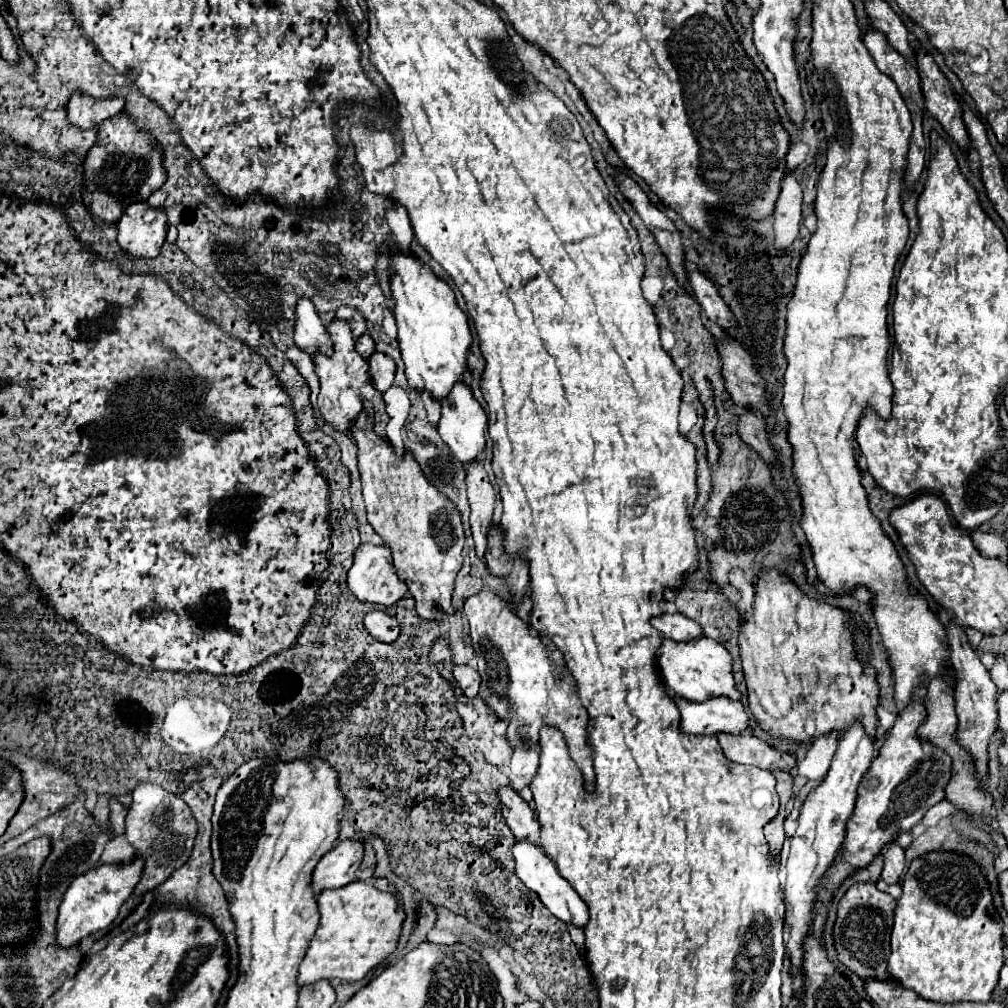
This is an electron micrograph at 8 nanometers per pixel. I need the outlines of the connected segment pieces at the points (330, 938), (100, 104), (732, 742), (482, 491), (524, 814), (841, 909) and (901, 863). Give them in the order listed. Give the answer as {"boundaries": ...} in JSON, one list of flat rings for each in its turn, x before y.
{"boundaries":[[[355,880,337,890,323,890,317,896,321,922,299,966,299,986,321,979,362,980,395,950,405,912,399,900,391,892,385,892,385,886,385,880]],[[75,92,75,96,71,96,67,102,67,118,77,128,89,130,99,126,103,120,121,114,123,104,123,96,111,96,111,100,95,100,91,96]],[[717,734,717,740,725,752,725,756,731,762,737,764,749,764,763,770,789,770,791,768,791,756,787,752,781,752,765,742,761,742,757,736,751,734]],[[473,462,467,468,467,494,471,504,471,532,477,548,477,556,485,562,487,550,487,532,491,526,493,504,495,504,495,490,487,478,487,472,481,462]],[[509,784,497,788,497,796,501,800,501,814,511,832,517,840,529,838,531,842,539,844,539,824,529,808,529,802,523,800,517,790,513,790]],[[859,882,851,886,837,906,837,920,833,926,833,944,837,958,859,978,889,978,887,960,889,960,889,936,893,924,893,912,897,902,875,888,875,884]],[[893,842,891,848,885,852,885,866,881,878,887,884,897,884,903,876,903,868,905,868,905,850]]]}

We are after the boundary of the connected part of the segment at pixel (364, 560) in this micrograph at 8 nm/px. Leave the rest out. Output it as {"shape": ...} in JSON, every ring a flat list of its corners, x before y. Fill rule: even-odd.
{"shape":[[361,544,355,550,353,566,347,572,347,586,357,600,371,602,371,604,383,604,383,606,393,606,407,592,407,586,395,574,389,548,387,546,373,546,373,544]]}

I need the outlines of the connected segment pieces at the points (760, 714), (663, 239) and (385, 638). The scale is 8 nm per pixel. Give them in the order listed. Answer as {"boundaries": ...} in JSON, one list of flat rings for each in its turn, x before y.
{"boundaries":[[[763,570,755,582,753,614,745,618,739,634,741,662,749,694,749,710,755,722,775,740,787,740,797,744,809,744,829,732,847,732,855,722,863,724,863,730,877,736,877,712,879,688,875,670,863,666,855,658,851,626,843,610,829,604,819,604,807,598,787,576,779,570]],[[659,228,657,230,659,236,655,236,661,252,667,256,679,284,685,284,687,282,687,274,685,274,685,260,683,260,683,246,681,246,681,238,669,230,663,230]],[[381,610,369,612,369,616,363,618,363,626,379,642,393,642,399,636,397,620]]]}

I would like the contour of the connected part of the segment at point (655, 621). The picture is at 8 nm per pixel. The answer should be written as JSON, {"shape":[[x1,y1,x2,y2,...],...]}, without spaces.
{"shape":[[665,612,657,618,651,618,651,626,663,634,665,638,671,638,671,640,693,640,693,638,699,638,701,636,701,626,695,622,695,620,689,620,687,616,679,614,679,612]]}

